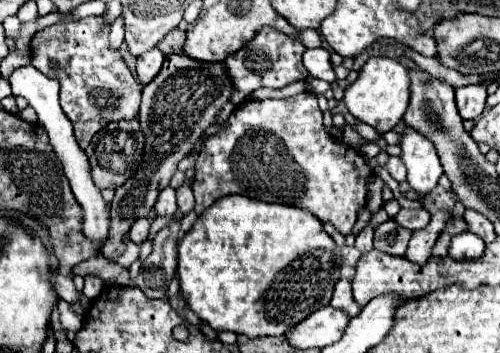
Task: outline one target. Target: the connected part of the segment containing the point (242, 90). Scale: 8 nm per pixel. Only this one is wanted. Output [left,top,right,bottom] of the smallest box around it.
[224,27,308,105]

